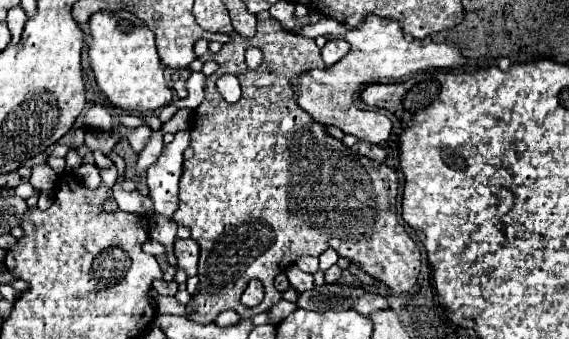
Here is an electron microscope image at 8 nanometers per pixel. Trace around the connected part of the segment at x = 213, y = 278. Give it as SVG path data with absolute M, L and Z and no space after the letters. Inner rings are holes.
M267 19L267 21L257 21L257 35L253 39L243 39L239 35L233 35L233 41L223 45L219 53L213 55L213 61L219 65L217 71L213 75L207 77L207 83L205 83L205 101L193 111L193 127L191 127L191 147L195 151L195 155L183 163L183 175L181 175L181 181L179 181L179 209L175 211L173 215L173 221L177 225L185 225L191 229L191 239L195 239L201 247L201 257L199 257L199 293L191 295L191 301L187 303L187 313L189 313L189 319L195 321L195 323L215 323L217 315L221 311L227 311L227 309L233 309L233 311L239 311L239 315L243 319L255 315L255 313L265 313L271 305L275 305L277 301L281 301L281 293L273 289L273 279L283 273L289 265L295 263L297 257L301 255L313 255L313 257L319 257L325 249L335 249L339 257L345 257L349 259L353 265L361 267L367 275L375 277L377 281L385 283L389 289L393 291L409 291L415 283L417 283L417 275L419 275L419 247L415 245L415 241L405 233L405 229L399 225L397 221L397 173L387 167L385 163L375 163L363 155L359 155L357 151L345 147L341 141L333 139L323 125L315 123L297 103L295 103L295 97L293 97L293 89L291 89L291 79L295 75L299 75L301 71L309 71L309 69L325 69L325 63L321 59L321 51L319 47L315 45L313 39L305 39L301 35L295 35L287 29L283 29L275 19ZM249 47L259 47L263 51L263 65L261 69L257 71L249 71L247 65L245 65L245 51ZM225 73L231 73L239 79L241 83L241 89L243 89L243 95L237 103L227 103L217 87L215 87L215 81L225 75ZM251 279L259 279L263 283L263 289L265 289L265 299L257 305L257 307L243 307L241 305L241 295L243 291L247 289L249 281Z

